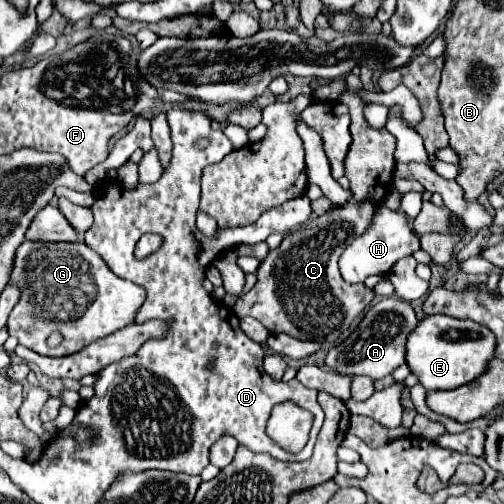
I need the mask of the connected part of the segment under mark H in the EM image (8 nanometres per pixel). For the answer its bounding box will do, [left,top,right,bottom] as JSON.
[339,207,421,283]

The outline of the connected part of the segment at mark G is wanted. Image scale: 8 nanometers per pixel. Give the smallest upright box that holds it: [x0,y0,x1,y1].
[7,243,143,357]

